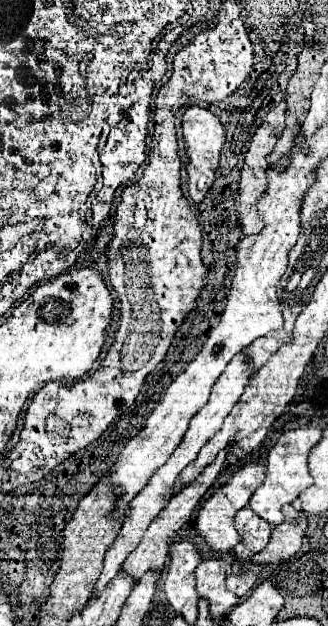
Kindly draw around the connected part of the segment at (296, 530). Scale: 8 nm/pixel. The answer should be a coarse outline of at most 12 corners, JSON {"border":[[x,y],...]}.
{"border":[[283,507],[283,523],[271,533],[257,563],[275,563],[301,549],[307,517]]}

